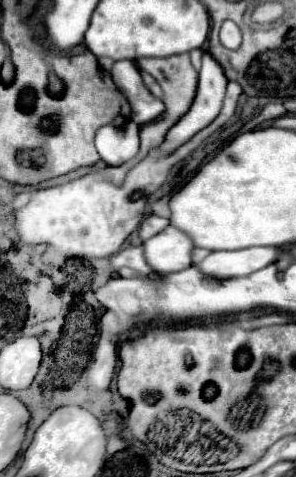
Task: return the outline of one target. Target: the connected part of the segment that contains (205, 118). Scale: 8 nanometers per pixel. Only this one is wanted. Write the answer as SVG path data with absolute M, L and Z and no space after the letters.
M205 48L203 66L199 70L197 96L193 100L191 110L167 132L163 144L159 146L163 154L173 152L175 148L191 140L199 130L203 130L207 124L211 124L217 118L223 106L225 86L227 86L227 78L223 68L219 66L219 62L215 62L215 58Z

